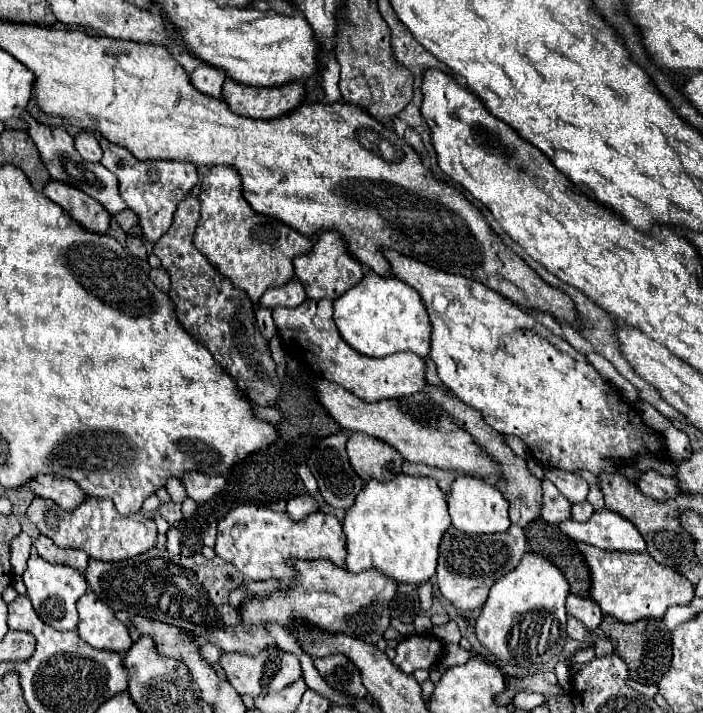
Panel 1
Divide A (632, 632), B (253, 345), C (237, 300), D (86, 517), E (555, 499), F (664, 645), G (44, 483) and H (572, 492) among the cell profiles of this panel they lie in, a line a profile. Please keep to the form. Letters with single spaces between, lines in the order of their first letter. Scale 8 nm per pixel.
A F
B C
D
E
G
H

